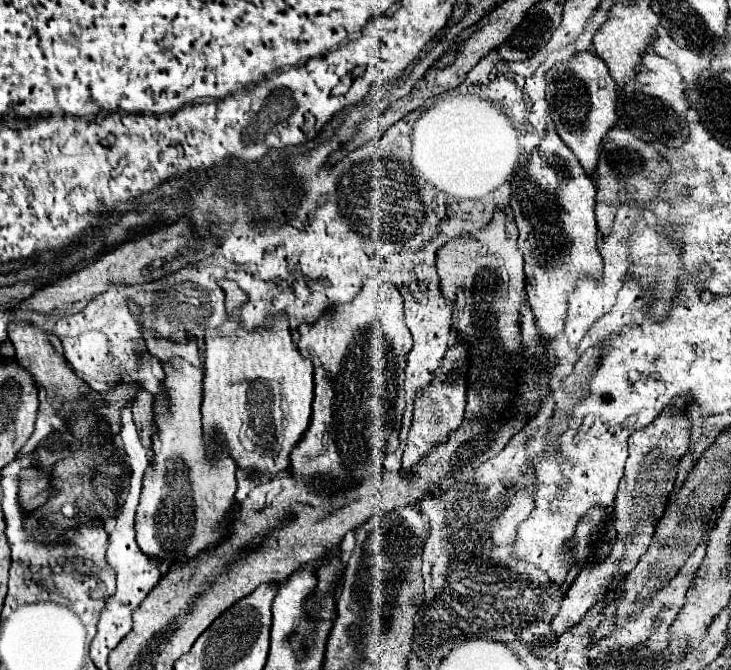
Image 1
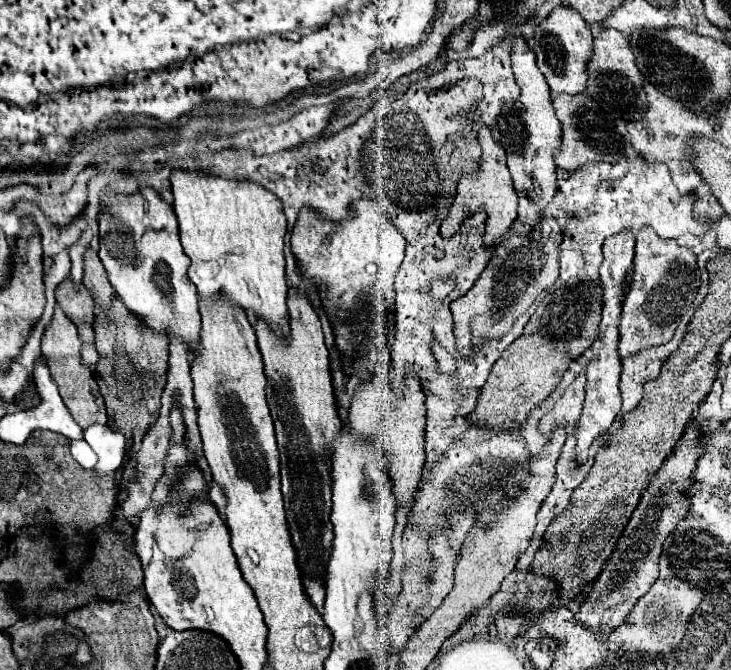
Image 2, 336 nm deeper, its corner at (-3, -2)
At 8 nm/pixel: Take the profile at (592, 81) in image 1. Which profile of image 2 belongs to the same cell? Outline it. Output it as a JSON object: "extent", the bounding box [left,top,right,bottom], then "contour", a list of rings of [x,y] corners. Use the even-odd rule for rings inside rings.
{"extent":[534,5,592,93],"contour":[[[566,5],[556,7],[536,27],[534,49],[538,51],[536,53],[538,69],[546,77],[546,83],[550,85],[552,91],[558,91],[558,93],[582,93],[584,91],[586,63],[590,61],[590,53],[592,53],[592,33],[576,9],[566,7]]]}

